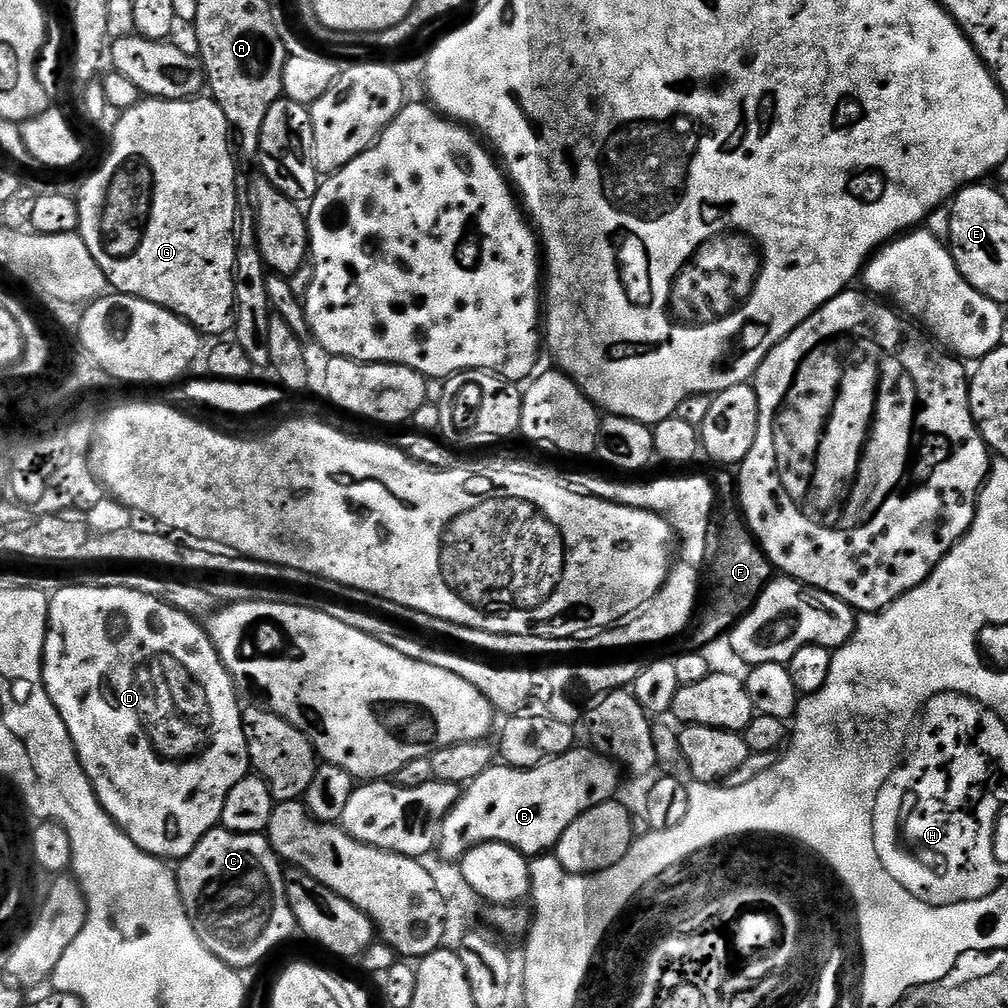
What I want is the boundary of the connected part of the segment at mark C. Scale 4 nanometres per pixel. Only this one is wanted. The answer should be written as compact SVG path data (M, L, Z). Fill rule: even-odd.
M223 826L211 828L190 850L190 854L179 861L175 873L176 887L180 890L180 901L202 942L215 956L237 970L245 970L270 954L272 936L283 936L286 942L293 939L297 931L296 919L284 893L285 869L282 861L272 849L267 835L258 832L232 832Z

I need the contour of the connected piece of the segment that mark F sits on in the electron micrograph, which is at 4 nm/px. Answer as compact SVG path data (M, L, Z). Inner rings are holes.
M716 470L720 472L711 473L710 479L716 485L716 510L714 513L714 527L712 529L711 539L714 541L714 547L710 552L710 561L712 565L706 570L706 592L708 588L708 597L706 595L702 600L702 611L699 613L698 622L700 625L691 629L687 647L692 650L707 649L707 644L712 644L720 635L731 633L732 627L747 614L754 606L754 602L760 596L760 591L767 586L768 581L773 579L774 569L768 557L765 556L756 539L752 537L752 532L748 525L744 523L743 515L738 507L738 488L734 483L734 476L728 470Z

